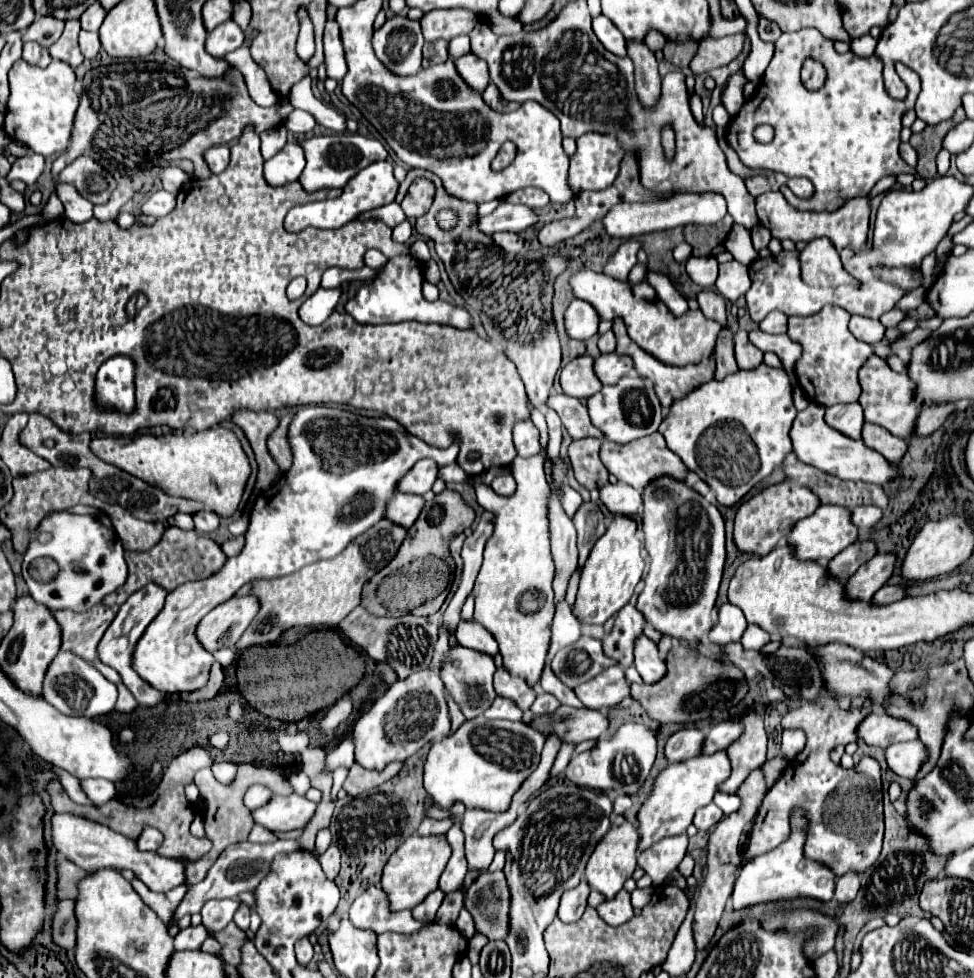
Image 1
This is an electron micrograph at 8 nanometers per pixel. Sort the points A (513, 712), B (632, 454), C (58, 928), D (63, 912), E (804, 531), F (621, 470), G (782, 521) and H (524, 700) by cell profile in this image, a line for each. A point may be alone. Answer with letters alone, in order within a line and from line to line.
A
B F
C D
E
G
H

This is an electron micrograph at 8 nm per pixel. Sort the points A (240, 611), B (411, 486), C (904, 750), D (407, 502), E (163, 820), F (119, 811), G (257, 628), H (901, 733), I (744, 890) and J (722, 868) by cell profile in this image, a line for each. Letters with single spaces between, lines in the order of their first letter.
A
B
C
D
E F
G
H
I
J

